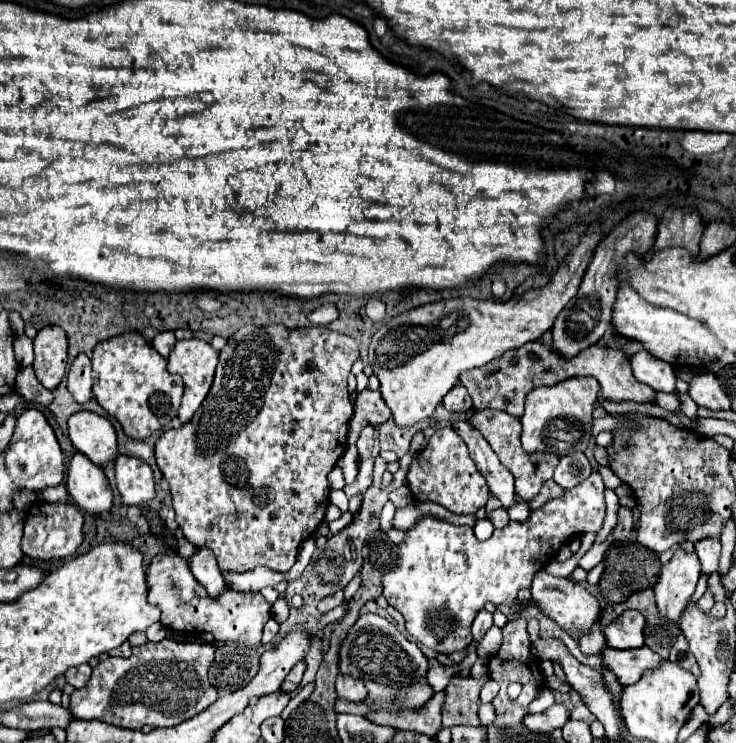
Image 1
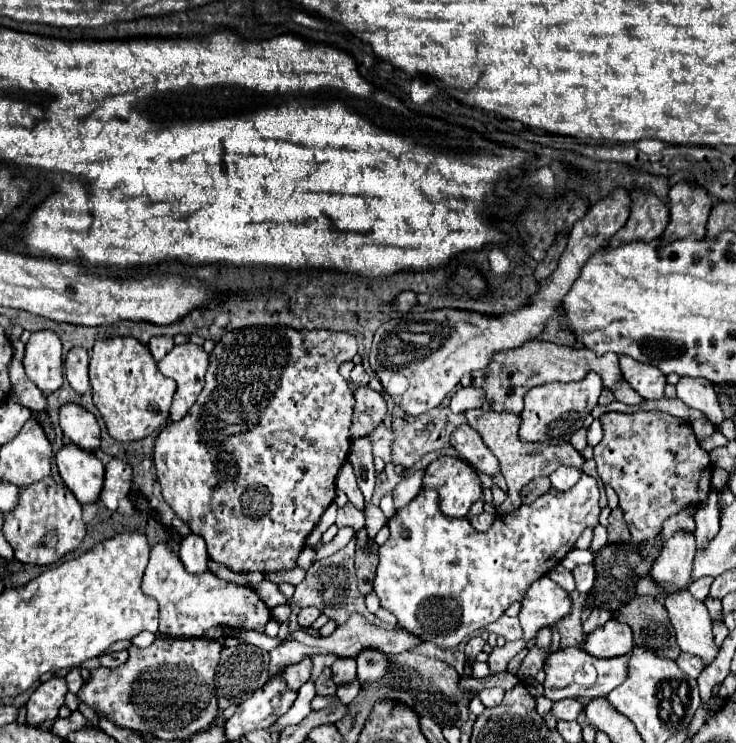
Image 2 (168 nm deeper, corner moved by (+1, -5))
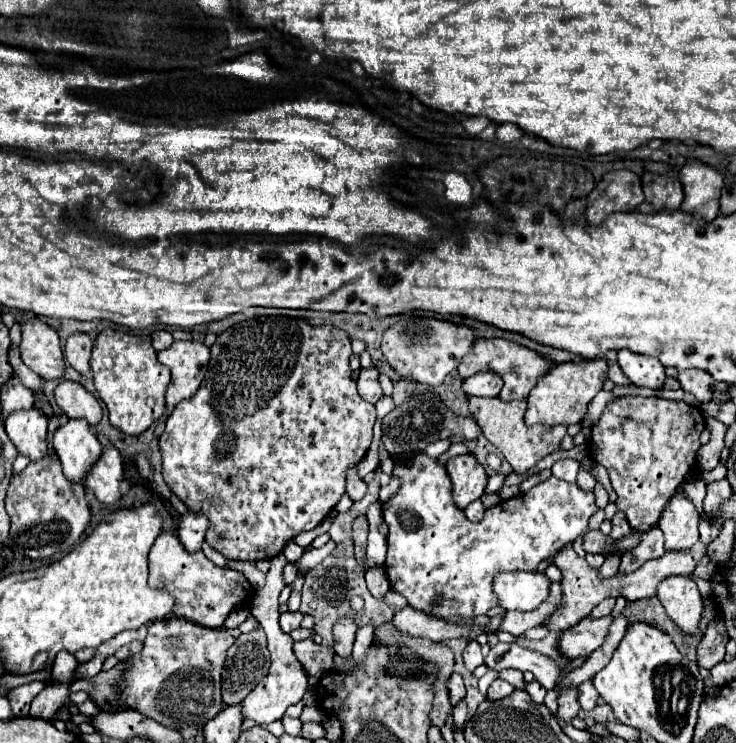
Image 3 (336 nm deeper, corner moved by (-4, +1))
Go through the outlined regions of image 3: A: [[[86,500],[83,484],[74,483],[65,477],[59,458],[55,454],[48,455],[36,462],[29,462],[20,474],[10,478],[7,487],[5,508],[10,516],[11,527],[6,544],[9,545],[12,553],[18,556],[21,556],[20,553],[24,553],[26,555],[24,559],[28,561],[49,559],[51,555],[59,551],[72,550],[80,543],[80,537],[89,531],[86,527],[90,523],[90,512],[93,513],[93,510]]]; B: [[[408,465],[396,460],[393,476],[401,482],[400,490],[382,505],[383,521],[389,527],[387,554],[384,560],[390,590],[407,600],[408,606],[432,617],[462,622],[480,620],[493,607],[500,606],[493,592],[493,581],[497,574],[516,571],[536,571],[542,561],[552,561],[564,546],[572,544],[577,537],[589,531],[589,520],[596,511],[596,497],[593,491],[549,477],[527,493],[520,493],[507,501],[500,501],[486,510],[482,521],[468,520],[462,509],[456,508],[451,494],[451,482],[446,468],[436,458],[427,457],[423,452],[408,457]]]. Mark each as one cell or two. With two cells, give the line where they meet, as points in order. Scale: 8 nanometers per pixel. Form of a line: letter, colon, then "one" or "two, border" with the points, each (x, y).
A: one
B: one

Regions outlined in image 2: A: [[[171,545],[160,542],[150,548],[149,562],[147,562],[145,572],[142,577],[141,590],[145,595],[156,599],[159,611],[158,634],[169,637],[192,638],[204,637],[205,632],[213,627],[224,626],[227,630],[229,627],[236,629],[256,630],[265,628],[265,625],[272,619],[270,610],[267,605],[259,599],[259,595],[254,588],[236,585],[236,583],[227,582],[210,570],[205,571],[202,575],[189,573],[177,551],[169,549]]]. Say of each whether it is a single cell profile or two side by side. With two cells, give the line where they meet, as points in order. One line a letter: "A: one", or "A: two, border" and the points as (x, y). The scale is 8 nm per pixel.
A: one

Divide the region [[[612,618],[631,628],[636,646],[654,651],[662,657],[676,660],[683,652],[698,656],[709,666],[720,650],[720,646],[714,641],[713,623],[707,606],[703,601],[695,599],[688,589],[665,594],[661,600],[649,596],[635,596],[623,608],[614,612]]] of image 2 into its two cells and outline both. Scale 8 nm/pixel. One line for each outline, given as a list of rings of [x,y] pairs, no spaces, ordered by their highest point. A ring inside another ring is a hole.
[[[688,589],[665,594],[661,602],[676,634],[683,653],[698,656],[706,666],[717,657],[720,646],[715,644],[712,618],[703,601],[695,599]]]
[[[635,596],[624,604],[612,618],[631,628],[634,644],[676,660],[682,653],[676,642],[673,626],[661,600],[649,596]]]

